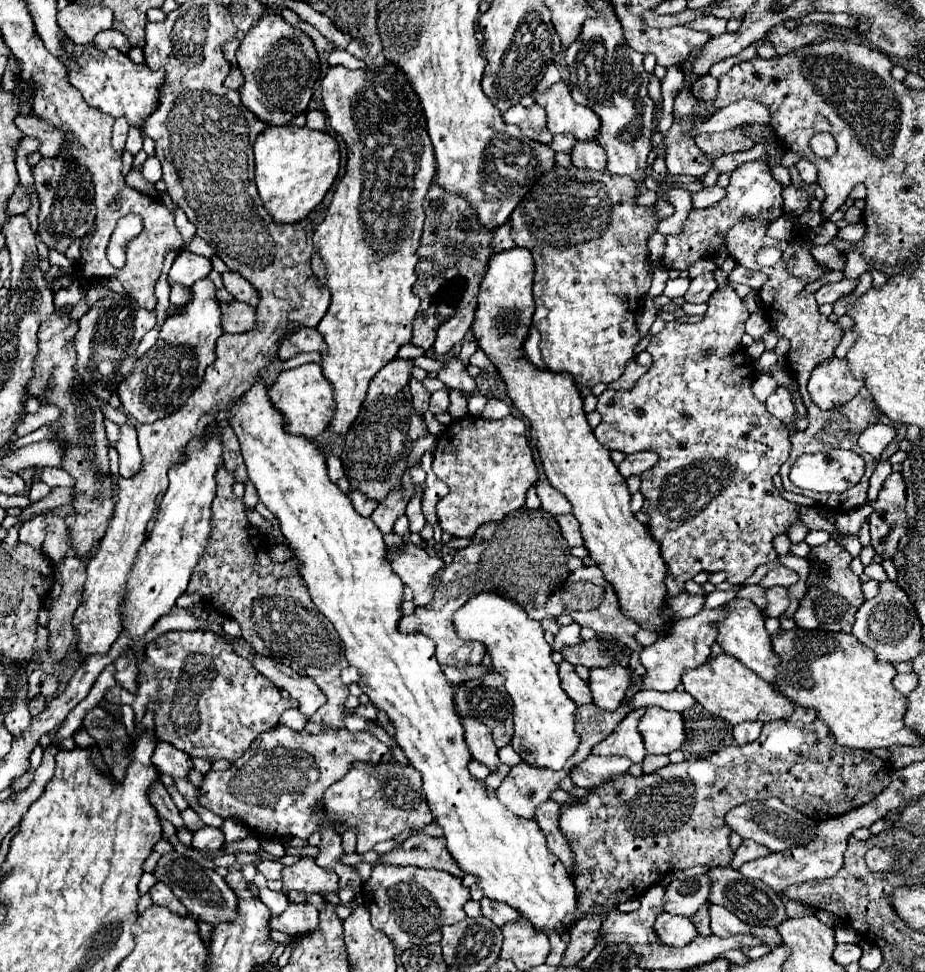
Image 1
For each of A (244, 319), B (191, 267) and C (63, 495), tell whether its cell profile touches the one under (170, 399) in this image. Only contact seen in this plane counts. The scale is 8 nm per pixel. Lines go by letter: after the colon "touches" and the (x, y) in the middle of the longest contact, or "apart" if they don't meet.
A: touches (221, 317)
B: touches (197, 281)
C: apart

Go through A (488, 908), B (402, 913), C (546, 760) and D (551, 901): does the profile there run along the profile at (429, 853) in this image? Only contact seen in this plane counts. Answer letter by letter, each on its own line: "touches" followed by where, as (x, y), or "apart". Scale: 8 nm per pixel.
A: apart
B: touches (421, 867)
C: apart
D: touches (452, 856)

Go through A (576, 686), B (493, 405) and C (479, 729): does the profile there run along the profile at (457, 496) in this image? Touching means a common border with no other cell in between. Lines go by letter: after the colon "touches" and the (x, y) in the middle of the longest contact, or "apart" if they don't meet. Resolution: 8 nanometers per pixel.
A: apart
B: touches (495, 419)
C: apart

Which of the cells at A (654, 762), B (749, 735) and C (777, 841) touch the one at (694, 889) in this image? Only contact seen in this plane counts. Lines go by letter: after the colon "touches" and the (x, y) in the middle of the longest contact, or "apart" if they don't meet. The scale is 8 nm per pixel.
A: apart
B: apart
C: apart

